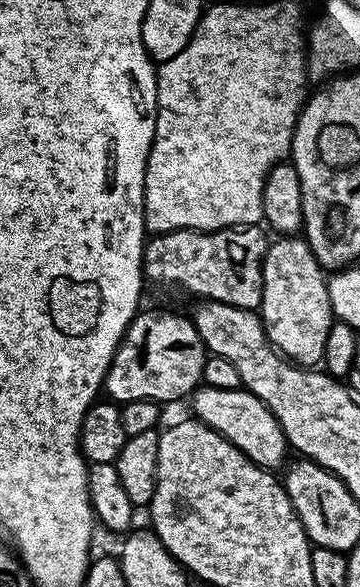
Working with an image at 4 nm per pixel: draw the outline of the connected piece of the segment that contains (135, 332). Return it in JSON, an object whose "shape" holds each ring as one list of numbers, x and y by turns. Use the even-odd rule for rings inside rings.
{"shape":[[142,309,127,328,105,377,104,393,112,401,124,404,131,400,151,400,158,404,173,402,176,398,188,399,198,386,202,385,201,373,205,367,207,351,192,321,181,314,168,314,165,310]]}

